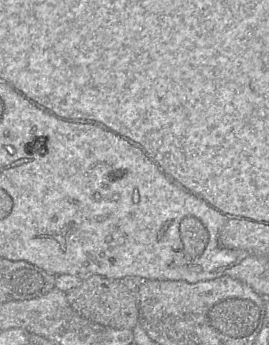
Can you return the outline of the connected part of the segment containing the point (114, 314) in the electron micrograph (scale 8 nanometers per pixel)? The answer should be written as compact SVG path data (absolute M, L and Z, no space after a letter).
M100 275L83 278L82 283L66 292L71 307L82 317L115 329L131 329L139 325L139 302L137 293L128 290L119 280Z

